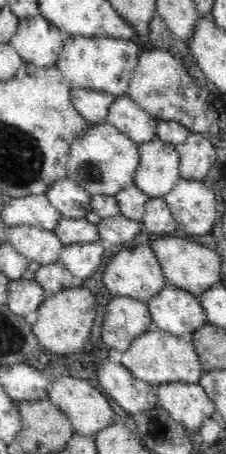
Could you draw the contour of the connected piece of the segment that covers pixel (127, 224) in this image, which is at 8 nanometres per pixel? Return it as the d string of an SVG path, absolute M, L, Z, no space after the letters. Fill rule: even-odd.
M120 213L101 218L95 225L105 245L117 245L120 247L125 242L133 240L136 234L145 231L143 223L126 218Z

